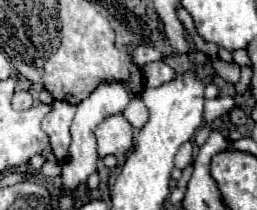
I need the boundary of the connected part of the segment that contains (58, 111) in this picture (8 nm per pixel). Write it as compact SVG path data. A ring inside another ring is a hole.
M54 100L52 110L42 119L42 129L46 131L50 149L57 159L57 153L63 153L62 162L65 162L65 153L69 153L71 143L70 122L74 117L74 105L66 101Z

